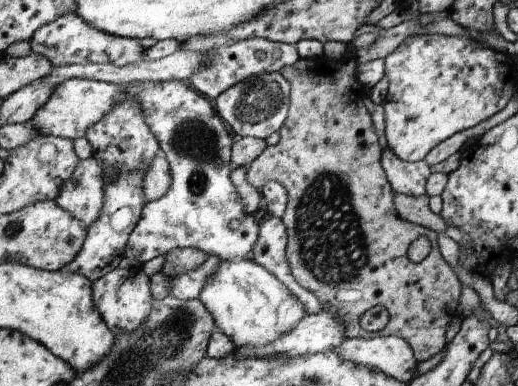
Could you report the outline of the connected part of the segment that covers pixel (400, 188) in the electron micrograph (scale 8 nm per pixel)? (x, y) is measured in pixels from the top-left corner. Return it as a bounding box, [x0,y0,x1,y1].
[382,148,431,196]

